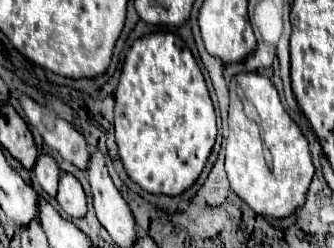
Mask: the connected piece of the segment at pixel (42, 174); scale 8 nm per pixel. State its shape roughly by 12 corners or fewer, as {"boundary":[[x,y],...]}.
{"boundary":[[47,154],[37,158],[35,172],[51,198],[57,194],[61,170]]}

